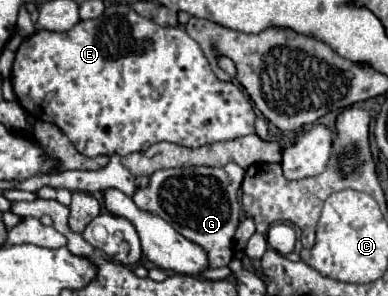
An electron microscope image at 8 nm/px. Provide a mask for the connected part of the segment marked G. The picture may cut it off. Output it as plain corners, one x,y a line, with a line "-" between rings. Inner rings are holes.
230,162
220,168
198,166
198,168
172,168
156,170
150,176
146,188
138,188
132,196
140,210
164,218
172,228
176,228
184,238
200,244
208,252
210,268
228,266
234,256
234,234
240,223
241,204
238,188
241,187
244,170
-
184,200
206,200
204,204
194,204
196,210
184,210

